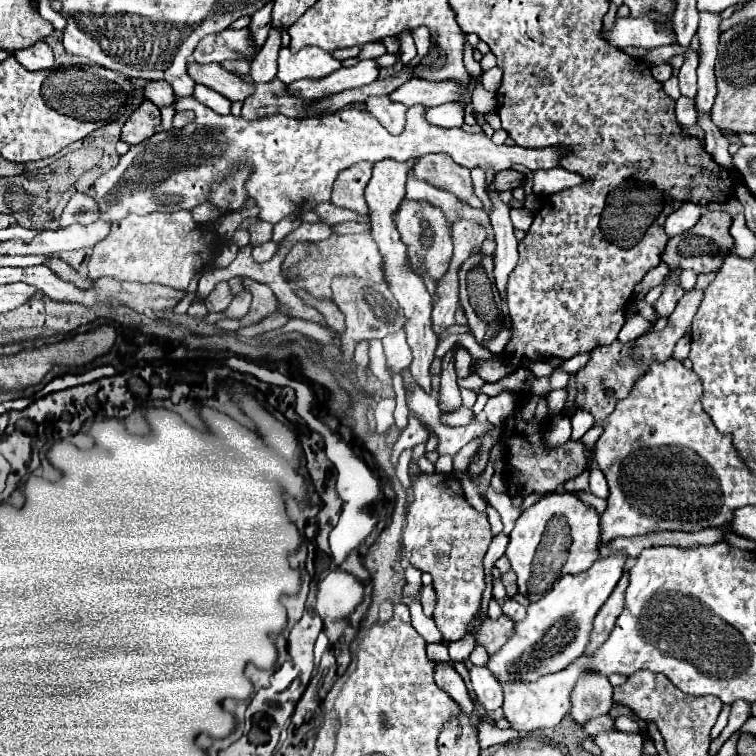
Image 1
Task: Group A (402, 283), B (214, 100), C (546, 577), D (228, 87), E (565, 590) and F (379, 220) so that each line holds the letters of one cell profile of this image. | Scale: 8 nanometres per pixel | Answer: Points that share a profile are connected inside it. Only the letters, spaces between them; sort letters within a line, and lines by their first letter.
A F
B
C
D
E

